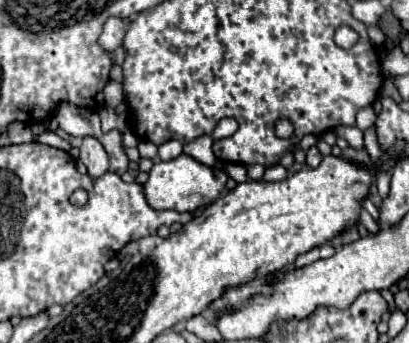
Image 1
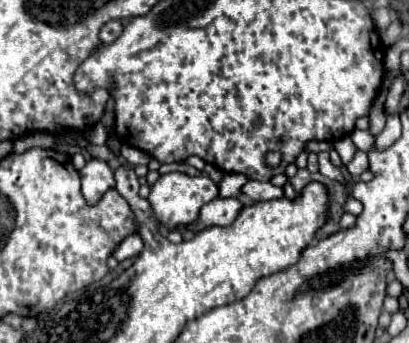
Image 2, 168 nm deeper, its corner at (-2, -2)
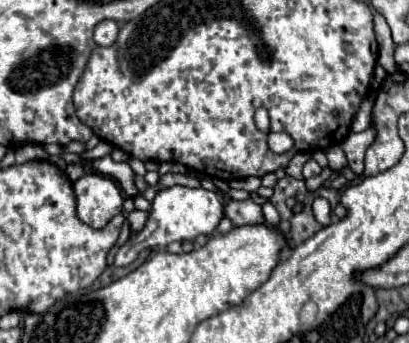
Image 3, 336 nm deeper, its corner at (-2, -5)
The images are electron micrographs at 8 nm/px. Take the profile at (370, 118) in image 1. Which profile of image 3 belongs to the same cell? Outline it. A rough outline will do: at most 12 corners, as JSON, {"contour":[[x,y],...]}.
{"contour":[[373,97],[363,101],[351,123],[351,131],[359,133],[369,127]]}

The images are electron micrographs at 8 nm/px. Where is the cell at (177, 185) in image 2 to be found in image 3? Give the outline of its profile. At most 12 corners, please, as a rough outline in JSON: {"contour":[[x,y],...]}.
{"contour":[[165,187],[147,225],[115,255],[115,267],[143,249],[211,235],[223,197],[203,187]]}

